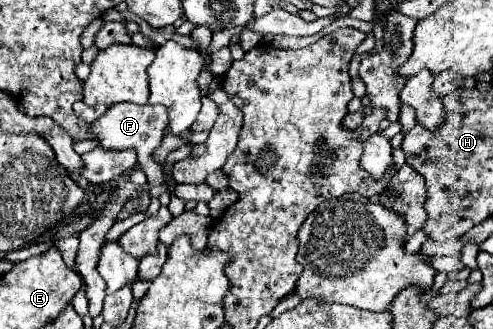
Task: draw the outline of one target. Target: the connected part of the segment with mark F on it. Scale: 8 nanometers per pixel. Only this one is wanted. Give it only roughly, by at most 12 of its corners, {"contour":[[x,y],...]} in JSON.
{"contour":[[110,106],[90,124],[104,150],[138,152],[150,186],[166,184],[152,160],[166,122],[164,106]]}

